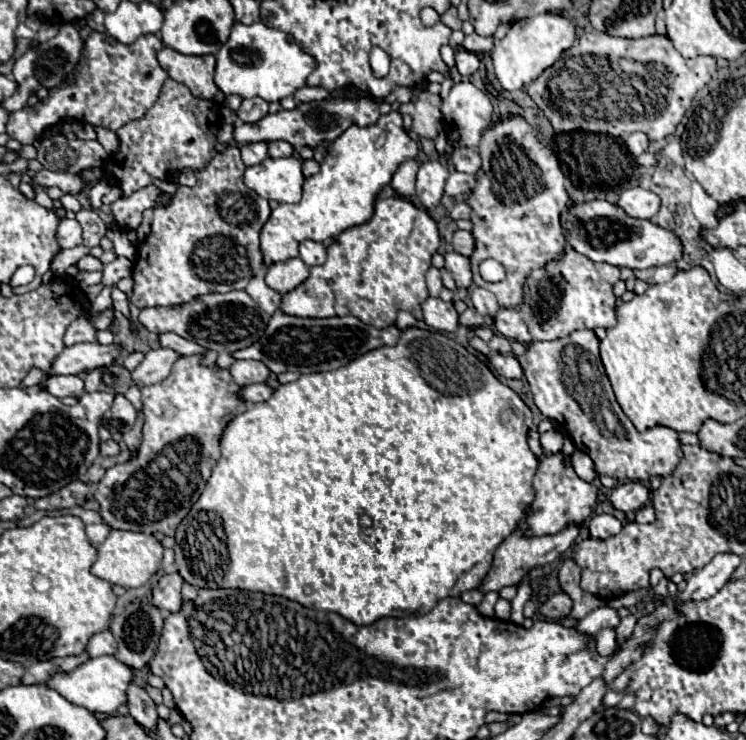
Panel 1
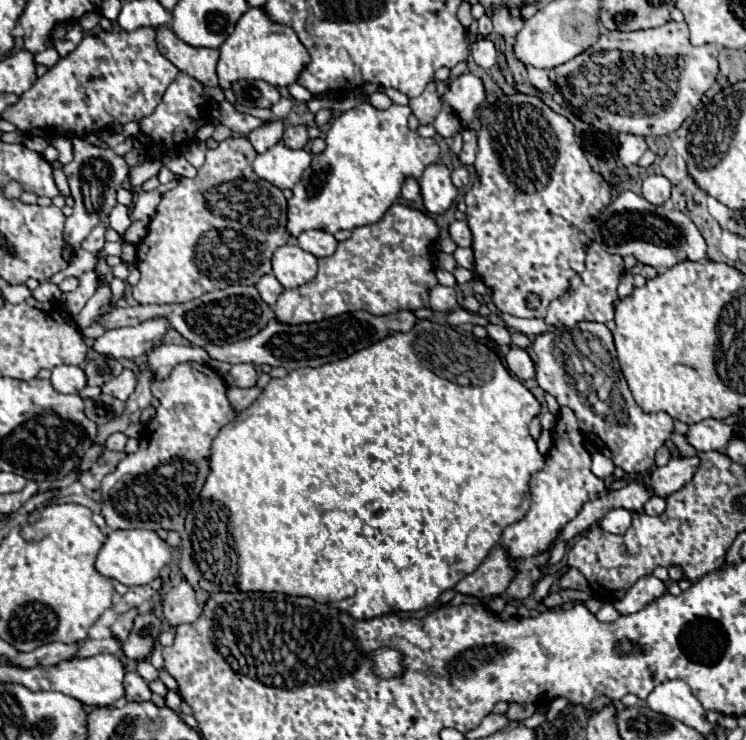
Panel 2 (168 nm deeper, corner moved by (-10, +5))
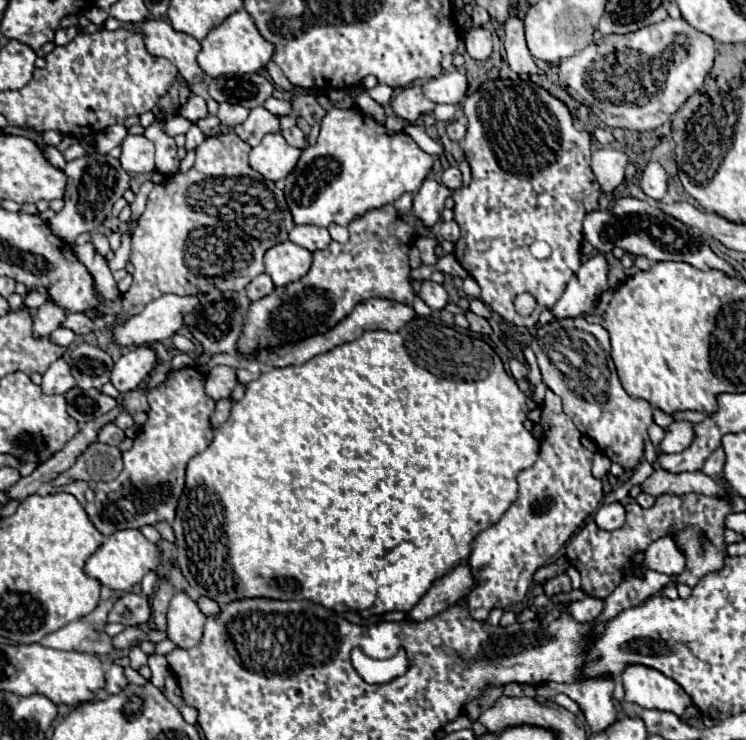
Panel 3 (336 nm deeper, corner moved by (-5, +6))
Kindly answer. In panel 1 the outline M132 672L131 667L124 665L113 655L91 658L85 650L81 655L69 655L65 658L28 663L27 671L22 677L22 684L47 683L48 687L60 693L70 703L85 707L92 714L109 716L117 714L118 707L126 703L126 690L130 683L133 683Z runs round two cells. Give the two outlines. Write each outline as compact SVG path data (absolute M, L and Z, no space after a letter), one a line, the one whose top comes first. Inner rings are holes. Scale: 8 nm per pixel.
M85 650L81 655L69 655L65 658L52 658L47 661L28 663L27 671L22 677L22 684L47 683L54 673L70 672L90 658Z
M101 655L88 659L70 672L54 673L48 679L47 685L70 703L85 707L92 714L109 716L117 714L118 707L126 703L126 690L133 683L132 672L131 667L118 661L115 656Z

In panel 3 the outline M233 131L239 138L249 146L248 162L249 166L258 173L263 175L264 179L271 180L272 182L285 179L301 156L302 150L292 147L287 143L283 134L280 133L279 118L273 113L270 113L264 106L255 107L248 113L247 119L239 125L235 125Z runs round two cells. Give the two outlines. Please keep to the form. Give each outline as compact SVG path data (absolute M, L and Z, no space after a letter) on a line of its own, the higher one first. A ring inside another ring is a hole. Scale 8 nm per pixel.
M264 106L255 107L248 113L247 119L235 125L233 131L249 146L256 147L267 133L280 132L279 118Z
M280 132L267 133L249 152L249 166L272 182L285 179L301 156L302 150L287 143Z

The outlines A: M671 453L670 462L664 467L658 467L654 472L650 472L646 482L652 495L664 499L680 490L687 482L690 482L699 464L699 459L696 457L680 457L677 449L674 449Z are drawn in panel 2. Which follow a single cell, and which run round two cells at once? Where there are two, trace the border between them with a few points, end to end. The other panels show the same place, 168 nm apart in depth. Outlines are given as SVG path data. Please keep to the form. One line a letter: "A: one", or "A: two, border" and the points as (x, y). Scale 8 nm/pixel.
A: one

